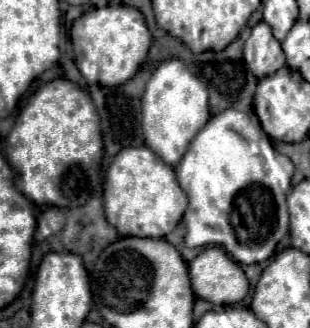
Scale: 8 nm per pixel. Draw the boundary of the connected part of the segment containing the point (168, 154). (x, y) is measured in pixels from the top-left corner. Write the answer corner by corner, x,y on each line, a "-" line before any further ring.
179,58
163,60
151,74
143,94
143,138
145,144
167,164
177,164
189,142
209,120
209,92
205,84

